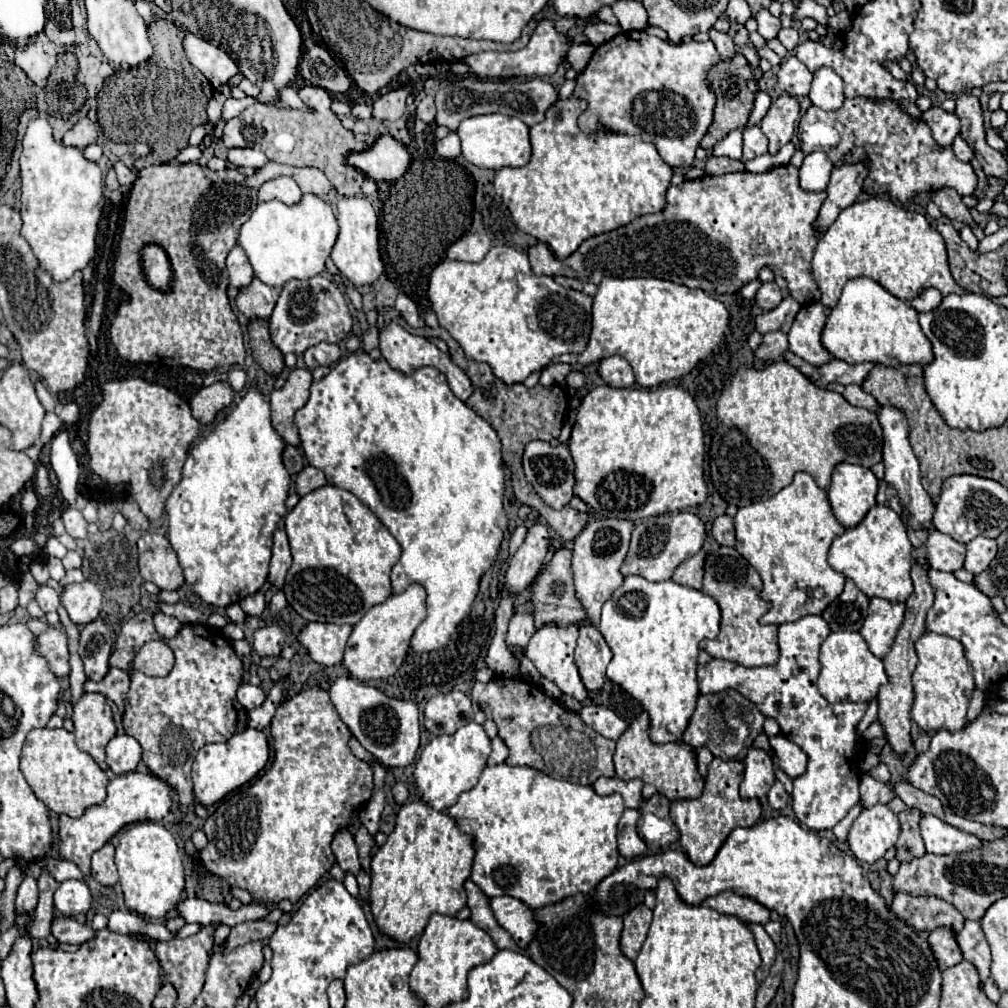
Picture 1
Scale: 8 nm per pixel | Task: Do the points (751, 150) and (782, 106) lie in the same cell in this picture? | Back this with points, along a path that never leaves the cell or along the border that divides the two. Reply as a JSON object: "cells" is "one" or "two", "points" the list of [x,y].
{"cells":"two","points":[[759,125],[760,130],[762,130],[762,132],[766,135],[766,138],[768,139],[769,153]]}

